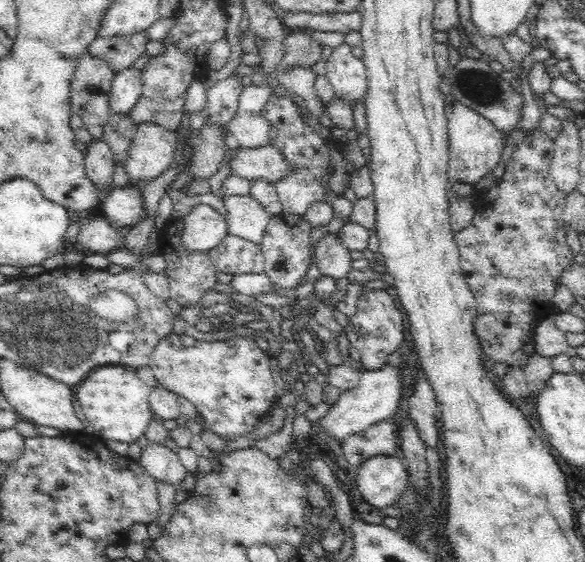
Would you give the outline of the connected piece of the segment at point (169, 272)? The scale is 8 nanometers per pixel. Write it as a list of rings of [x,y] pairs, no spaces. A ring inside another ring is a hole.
[[[172,211],[171,217],[161,229],[161,236],[158,242],[159,255],[164,258],[165,276],[170,285],[170,293],[181,304],[187,308],[201,301],[204,294],[214,291],[220,283],[217,275],[219,270],[212,264],[210,250],[188,251],[184,248],[182,235],[186,216],[178,216],[176,211]]]

